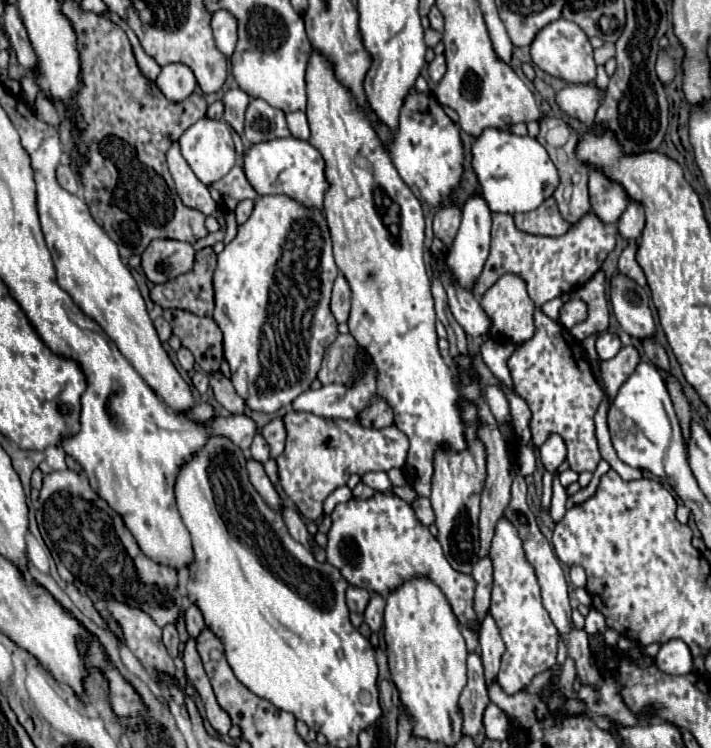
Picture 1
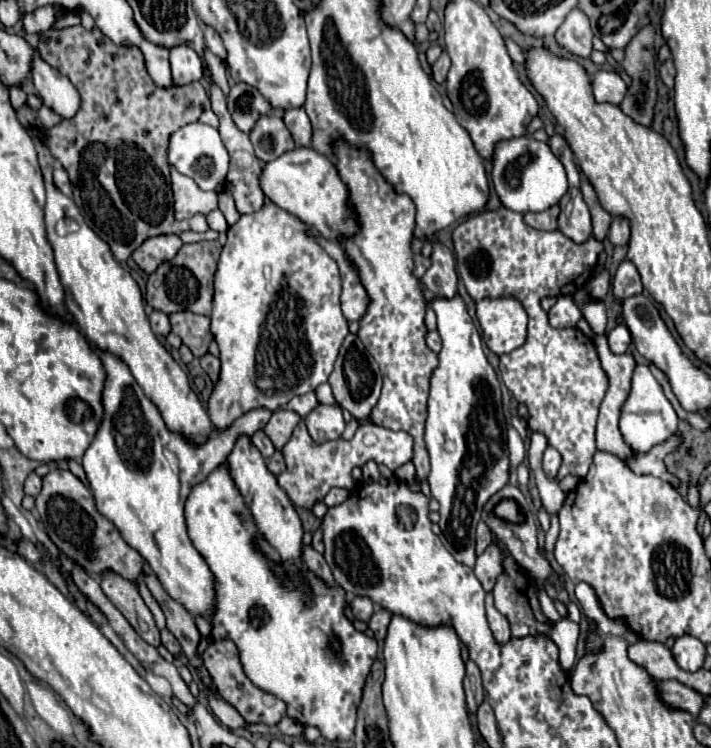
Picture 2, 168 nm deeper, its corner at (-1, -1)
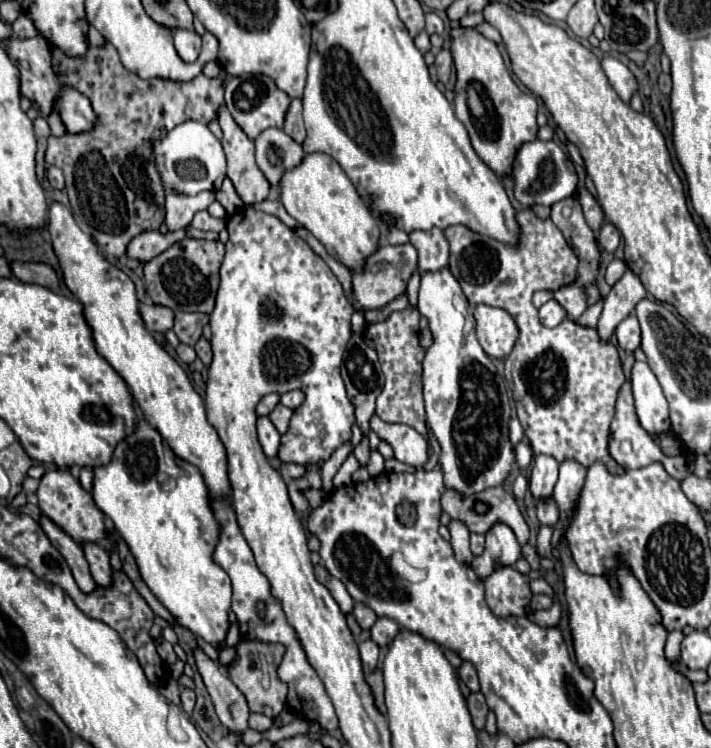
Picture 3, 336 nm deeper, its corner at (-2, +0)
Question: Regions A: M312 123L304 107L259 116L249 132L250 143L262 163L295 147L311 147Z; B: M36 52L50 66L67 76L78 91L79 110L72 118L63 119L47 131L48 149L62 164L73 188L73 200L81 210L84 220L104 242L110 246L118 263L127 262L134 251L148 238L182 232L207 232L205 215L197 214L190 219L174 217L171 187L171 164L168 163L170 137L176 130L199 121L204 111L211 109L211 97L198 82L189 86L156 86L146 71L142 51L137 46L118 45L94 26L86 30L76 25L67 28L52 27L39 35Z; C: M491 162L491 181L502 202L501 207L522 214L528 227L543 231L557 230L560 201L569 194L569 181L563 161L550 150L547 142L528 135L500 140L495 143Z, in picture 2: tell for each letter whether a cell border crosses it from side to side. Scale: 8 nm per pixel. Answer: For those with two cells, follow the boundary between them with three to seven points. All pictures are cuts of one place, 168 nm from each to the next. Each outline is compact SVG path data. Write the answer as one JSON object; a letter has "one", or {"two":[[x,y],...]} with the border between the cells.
{"A":{"two":[[281,112],[280,115],[285,127],[297,146]]},"B":"one","C":{"two":[[559,204],[550,205],[536,212],[528,210],[522,214]]}}

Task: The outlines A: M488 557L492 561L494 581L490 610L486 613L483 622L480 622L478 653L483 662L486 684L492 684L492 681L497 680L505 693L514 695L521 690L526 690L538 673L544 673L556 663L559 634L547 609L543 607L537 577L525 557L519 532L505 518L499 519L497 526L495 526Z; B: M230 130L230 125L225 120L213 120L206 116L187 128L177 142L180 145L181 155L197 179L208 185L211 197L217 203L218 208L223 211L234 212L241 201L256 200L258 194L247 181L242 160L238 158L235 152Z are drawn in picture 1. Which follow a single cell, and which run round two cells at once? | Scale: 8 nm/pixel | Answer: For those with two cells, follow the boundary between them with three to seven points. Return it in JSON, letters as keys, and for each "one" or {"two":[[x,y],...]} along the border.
{"A":{"two":[[489,610],[504,643],[504,652],[500,658],[496,679]]},"B":{"two":[[238,158],[223,176],[208,186]]}}

